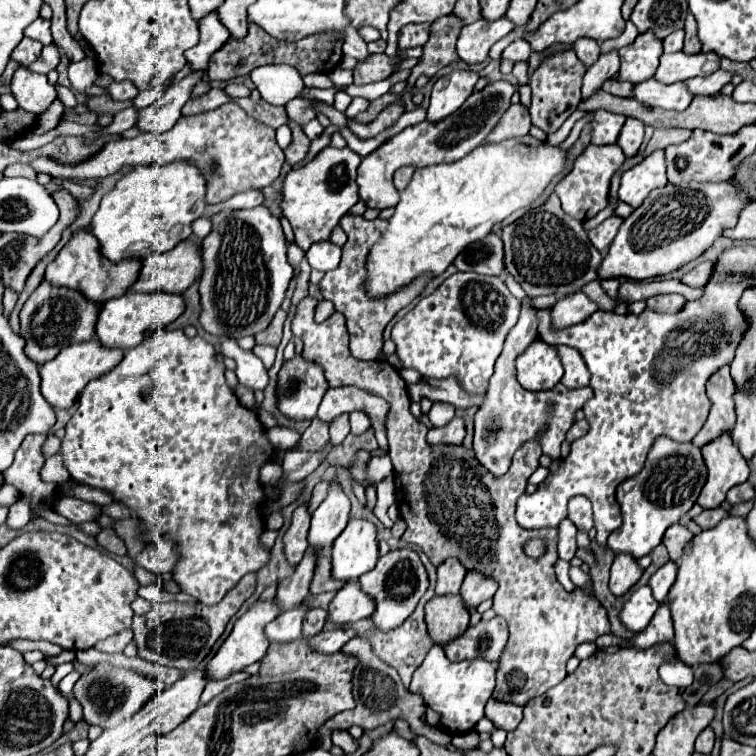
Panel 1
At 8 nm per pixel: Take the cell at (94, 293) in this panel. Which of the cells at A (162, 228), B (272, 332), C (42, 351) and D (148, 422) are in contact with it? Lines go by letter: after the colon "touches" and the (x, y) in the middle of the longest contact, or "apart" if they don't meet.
A: touches (104, 255)
B: apart
C: touches (73, 289)
D: apart

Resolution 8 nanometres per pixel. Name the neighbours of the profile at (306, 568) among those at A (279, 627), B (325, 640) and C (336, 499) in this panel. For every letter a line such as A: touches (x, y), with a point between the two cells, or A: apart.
A: touches (293, 607)
B: apart
C: touches (316, 548)

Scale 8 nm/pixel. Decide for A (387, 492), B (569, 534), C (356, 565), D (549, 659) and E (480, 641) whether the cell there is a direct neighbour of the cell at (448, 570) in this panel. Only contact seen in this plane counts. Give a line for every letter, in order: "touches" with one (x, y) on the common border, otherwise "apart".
A: apart
B: apart
C: apart
D: touches (456, 558)
E: apart

